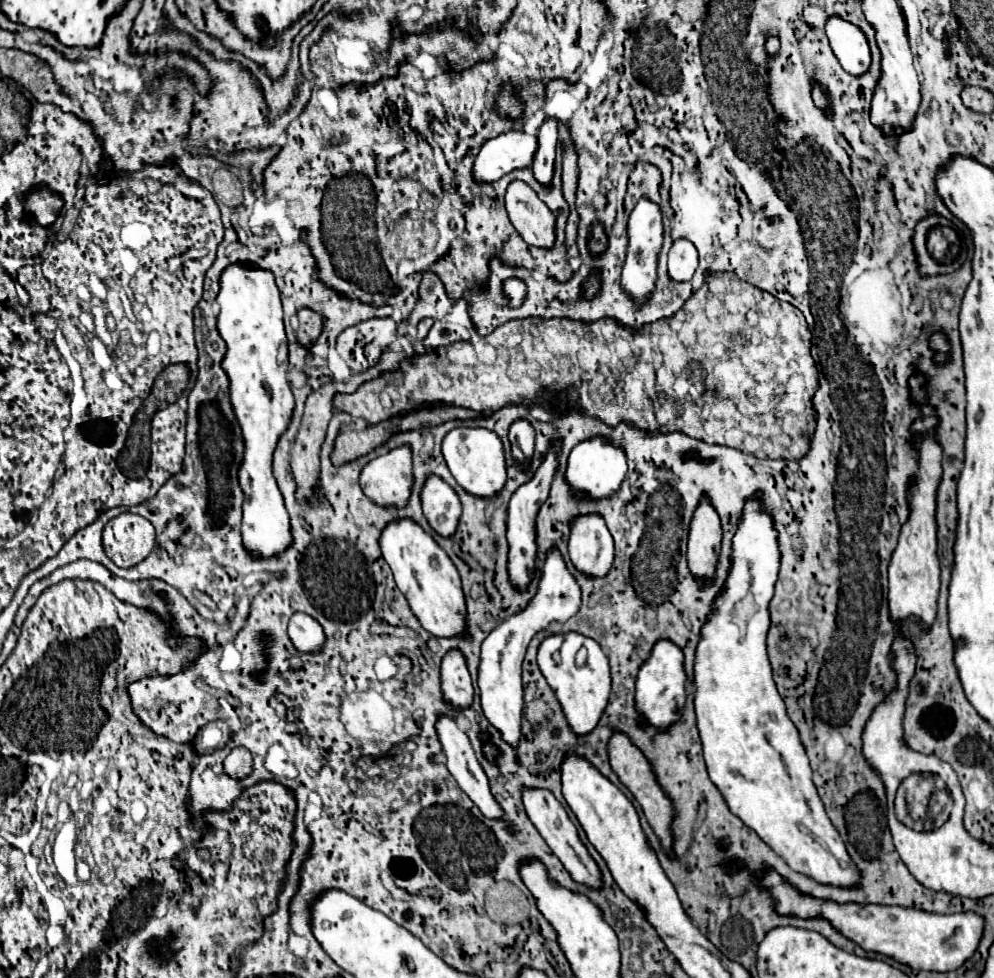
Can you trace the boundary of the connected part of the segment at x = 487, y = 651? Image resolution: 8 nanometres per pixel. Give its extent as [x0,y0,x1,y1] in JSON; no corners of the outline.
[478,549,580,747]

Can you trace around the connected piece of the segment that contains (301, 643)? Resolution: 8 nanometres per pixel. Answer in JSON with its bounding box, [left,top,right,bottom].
[288,613,326,653]

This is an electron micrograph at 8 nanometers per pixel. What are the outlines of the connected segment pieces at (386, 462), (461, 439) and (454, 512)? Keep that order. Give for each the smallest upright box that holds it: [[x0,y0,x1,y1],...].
[[360,445,412,507],[442,429,506,499],[422,475,462,537]]

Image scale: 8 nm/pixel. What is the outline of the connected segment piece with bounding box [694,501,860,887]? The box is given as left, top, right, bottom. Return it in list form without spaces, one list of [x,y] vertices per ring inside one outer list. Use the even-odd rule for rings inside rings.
[[[748,501],[732,541],[732,567],[726,587],[716,597],[714,611],[702,627],[702,641],[696,649],[694,705],[704,745],[704,759],[710,781],[722,793],[728,809],[742,819],[744,825],[756,831],[760,839],[764,839],[764,843],[768,843],[768,847],[772,847],[790,865],[790,869],[824,885],[856,887],[860,873],[850,861],[850,855],[846,853],[846,847],[816,793],[806,751],[800,743],[798,729],[786,715],[786,705],[776,691],[772,667],[766,655],[766,633],[770,627],[768,603],[774,595],[774,583],[780,567],[776,537],[778,533],[772,529],[770,515],[760,509],[758,501]]]

